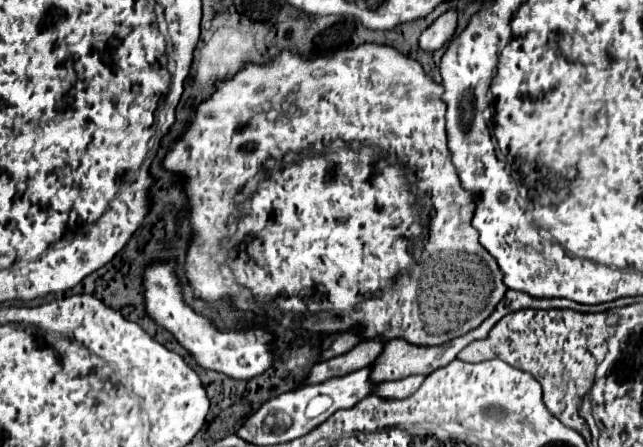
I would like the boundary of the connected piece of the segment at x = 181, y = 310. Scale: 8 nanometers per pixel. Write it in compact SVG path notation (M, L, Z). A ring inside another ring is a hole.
M156 262L144 270L144 298L146 298L146 312L148 316L168 332L176 336L176 340L190 350L196 362L202 368L218 370L226 376L236 380L250 380L260 376L260 372L268 370L272 364L270 342L272 336L264 328L248 328L248 330L218 330L208 318L196 314L190 306L182 300L182 290L178 286L178 278L174 276L174 262ZM218 366L218 368L216 368Z

